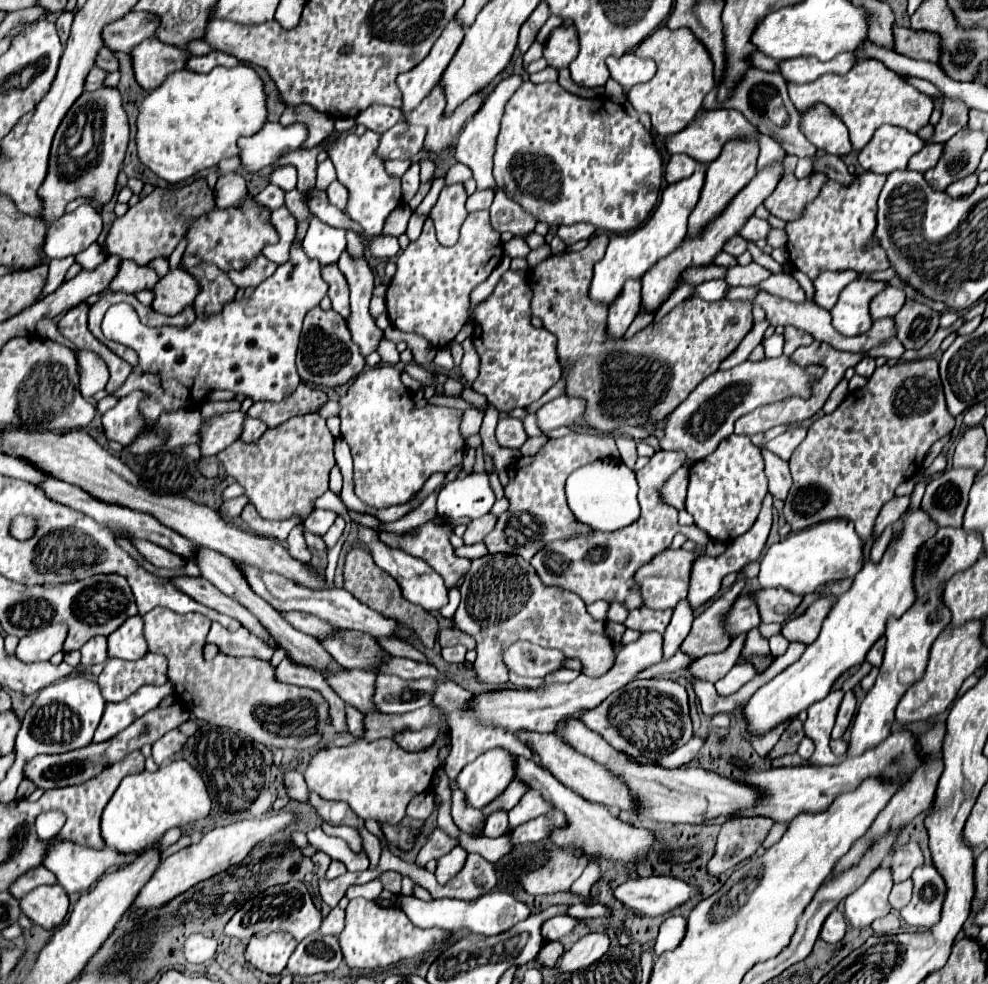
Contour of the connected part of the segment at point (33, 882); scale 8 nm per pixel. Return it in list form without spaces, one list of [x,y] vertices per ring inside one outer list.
[[[44,866],[34,868],[34,870],[26,872],[24,876],[20,876],[20,880],[10,886],[10,892],[16,898],[24,898],[30,890],[34,890],[34,888],[38,888],[42,884],[58,884],[58,880],[54,878],[54,874],[50,870],[46,870]]]

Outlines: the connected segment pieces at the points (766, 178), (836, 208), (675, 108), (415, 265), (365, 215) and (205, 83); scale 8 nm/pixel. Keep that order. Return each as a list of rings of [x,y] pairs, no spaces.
[[[782,162],[774,164],[774,168],[764,168],[762,172],[758,172],[744,190],[738,192],[738,196],[730,202],[730,206],[714,220],[708,224],[708,228],[702,232],[700,238],[694,240],[684,240],[684,244],[680,244],[670,256],[666,256],[666,260],[660,260],[650,272],[646,272],[646,276],[642,278],[642,306],[640,312],[656,312],[682,284],[682,274],[692,268],[692,266],[708,266],[710,262],[714,262],[714,258],[722,252],[722,244],[726,244],[730,238],[734,238],[744,224],[748,222],[748,218],[754,214],[754,210],[766,200],[766,196],[770,192],[774,192],[778,180],[782,176]]]
[[[866,172],[858,176],[850,188],[830,180],[818,198],[806,206],[800,220],[788,222],[788,254],[790,262],[804,272],[810,280],[816,280],[826,270],[852,268],[860,274],[882,272],[890,268],[886,250],[874,238],[876,230],[876,200],[886,176]]]
[[[668,26],[656,28],[646,40],[636,46],[636,56],[650,58],[656,62],[658,72],[646,84],[638,84],[628,92],[630,104],[638,112],[648,112],[652,116],[652,126],[660,136],[678,134],[686,128],[696,112],[702,108],[702,100],[714,90],[714,62],[704,44],[694,36],[690,28],[670,30]]]
[[[488,210],[468,214],[462,224],[460,240],[454,246],[442,246],[436,240],[434,222],[428,216],[422,234],[400,252],[398,270],[386,292],[390,322],[404,330],[424,336],[432,346],[448,346],[470,316],[470,294],[482,284],[502,260],[500,234],[490,226]]]
[[[366,130],[366,134],[356,136],[354,132],[344,132],[338,140],[334,140],[328,146],[328,156],[332,158],[338,182],[344,184],[350,192],[350,204],[346,208],[348,216],[360,224],[360,228],[366,234],[380,234],[386,216],[400,204],[402,190],[400,190],[400,178],[392,178],[384,170],[384,162],[374,156],[374,148],[378,146],[380,134],[374,130]]]
[[[238,64],[236,68],[216,66],[208,74],[192,72],[188,68],[174,72],[158,86],[152,94],[148,94],[140,106],[138,114],[138,156],[142,164],[146,164],[154,174],[164,178],[170,184],[184,182],[200,170],[216,166],[222,158],[238,156],[238,138],[252,136],[258,132],[268,120],[268,104],[266,104],[264,80],[258,76],[256,68],[250,64]]]

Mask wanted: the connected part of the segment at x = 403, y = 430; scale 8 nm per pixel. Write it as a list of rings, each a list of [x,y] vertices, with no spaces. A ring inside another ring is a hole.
[[[378,364],[376,368],[370,368],[370,370],[364,370],[362,374],[358,374],[350,382],[346,396],[340,398],[340,418],[342,418],[342,438],[348,442],[348,446],[352,450],[352,458],[354,458],[354,494],[364,504],[368,504],[372,508],[388,508],[388,506],[394,506],[394,504],[408,502],[412,498],[412,494],[422,488],[422,484],[428,480],[430,474],[434,474],[434,472],[448,472],[452,466],[462,464],[462,456],[464,456],[464,440],[460,433],[462,411],[446,408],[446,406],[438,406],[438,404],[426,404],[426,406],[418,408],[416,402],[414,402],[414,398],[412,398],[412,392],[400,382],[400,370],[396,366]]]

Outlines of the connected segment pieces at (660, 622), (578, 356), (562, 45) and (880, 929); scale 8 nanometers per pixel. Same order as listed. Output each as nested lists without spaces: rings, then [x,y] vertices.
[[[640,606],[640,608],[630,612],[630,616],[626,618],[624,624],[626,624],[626,628],[640,630],[640,632],[650,632],[650,630],[664,632],[666,626],[670,624],[670,616],[672,616],[670,608],[666,608],[666,610],[652,610],[652,608]]]
[[[600,232],[588,240],[588,246],[580,252],[564,252],[546,258],[534,270],[530,270],[532,282],[532,314],[538,316],[546,330],[556,334],[558,338],[558,354],[562,360],[562,368],[572,364],[572,370],[566,376],[566,394],[586,398],[586,420],[578,426],[594,428],[602,434],[610,434],[612,430],[626,424],[640,424],[648,418],[662,418],[672,412],[686,396],[702,382],[706,376],[718,370],[720,362],[736,350],[742,338],[752,328],[752,304],[742,300],[718,300],[706,302],[700,298],[692,298],[688,302],[672,308],[660,322],[646,326],[630,340],[602,340],[602,332],[606,326],[608,308],[602,304],[594,304],[588,298],[588,286],[592,280],[592,266],[604,256],[608,246],[608,234]]]
[[[574,26],[556,28],[544,42],[544,58],[548,66],[560,70],[566,68],[578,54],[578,36]]]
[[[890,912],[886,918],[876,920],[876,922],[872,924],[872,928],[874,928],[874,932],[876,932],[878,936],[882,936],[882,934],[894,934],[894,932],[900,928],[900,918],[898,918],[898,914]]]

